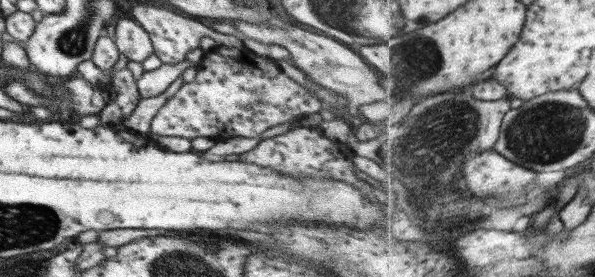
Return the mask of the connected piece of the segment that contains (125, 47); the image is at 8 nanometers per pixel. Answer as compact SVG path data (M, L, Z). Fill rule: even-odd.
M131 18L115 21L115 45L120 53L133 61L145 61L154 53L149 35L138 22Z

